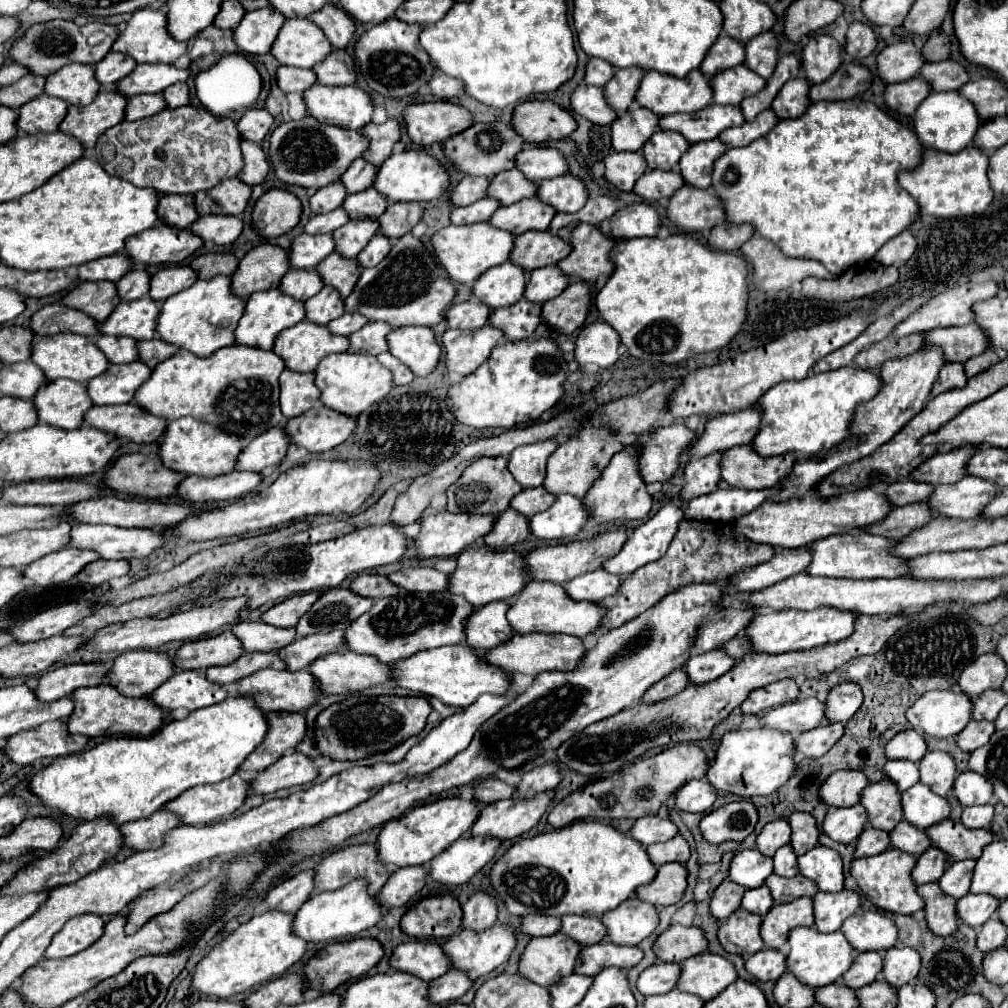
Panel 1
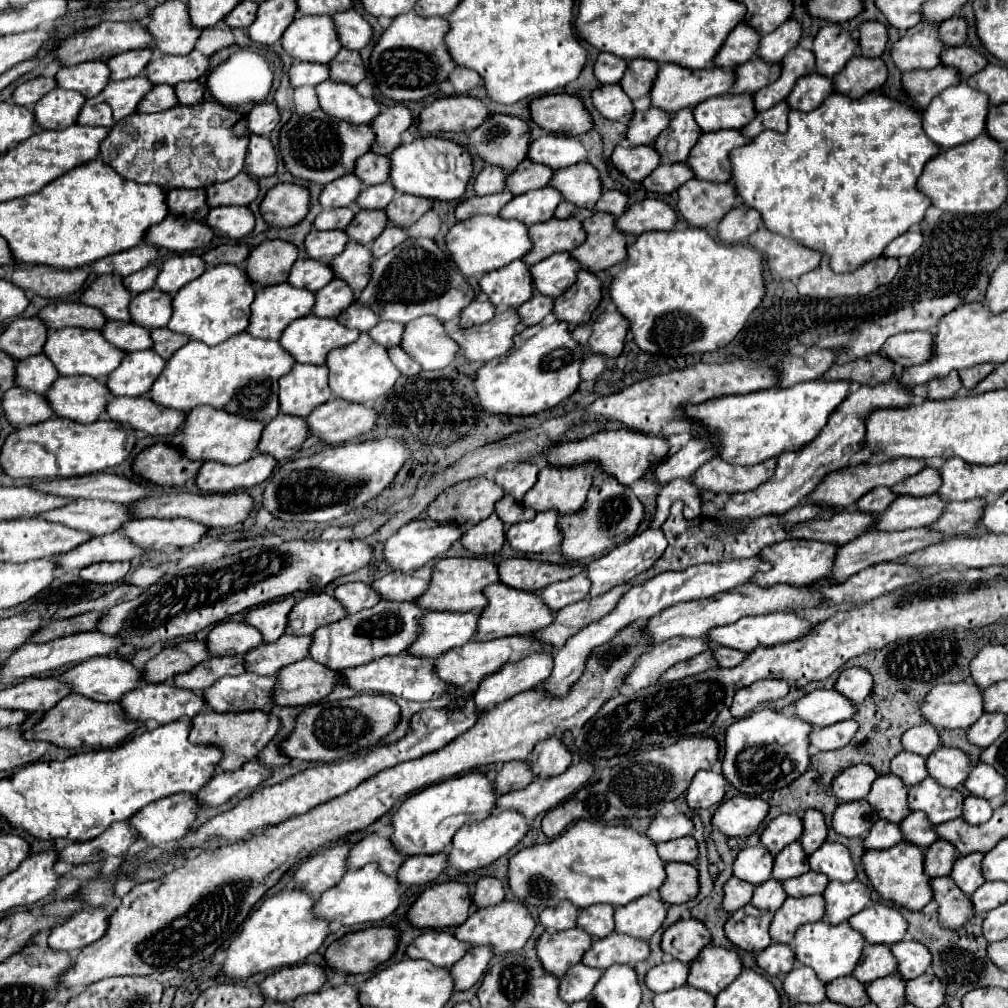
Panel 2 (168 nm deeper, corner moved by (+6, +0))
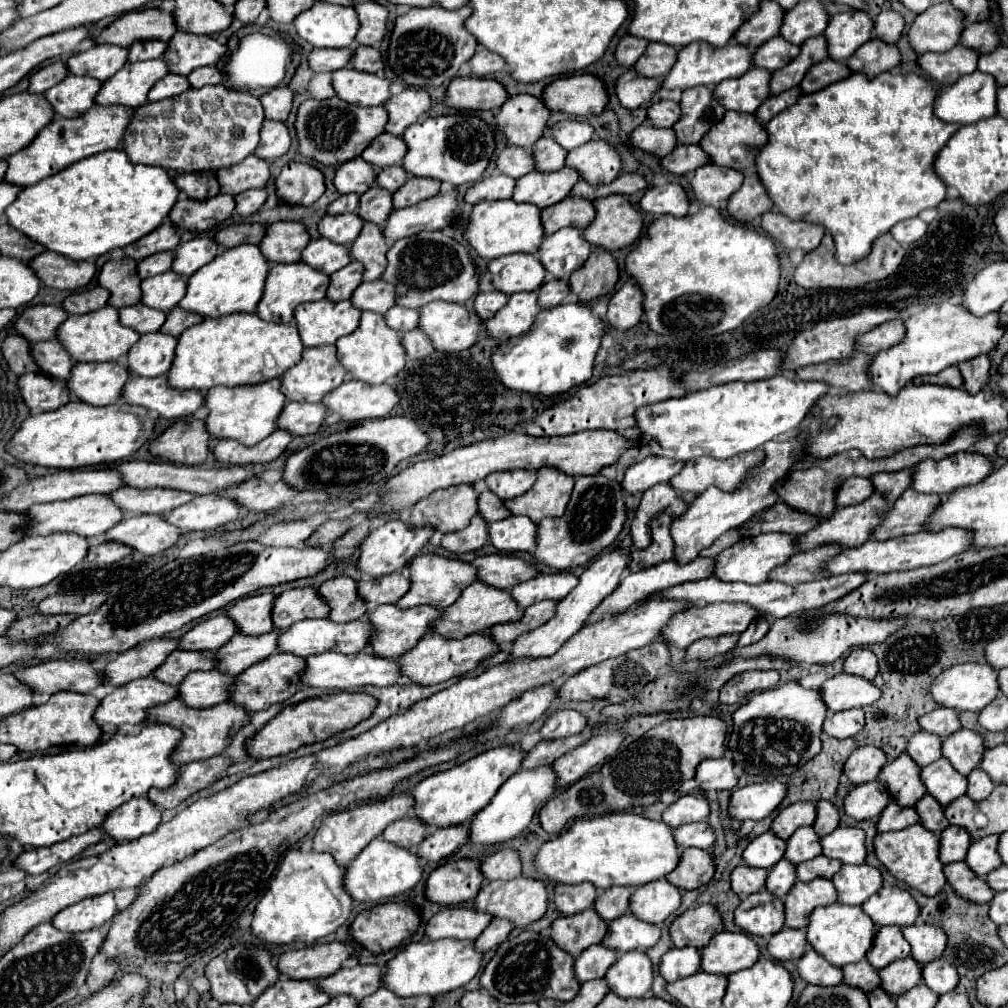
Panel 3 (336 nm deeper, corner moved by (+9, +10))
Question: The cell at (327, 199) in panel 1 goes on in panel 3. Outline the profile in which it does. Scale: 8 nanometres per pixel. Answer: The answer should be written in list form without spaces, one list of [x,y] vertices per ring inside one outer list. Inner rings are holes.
[[[359,156],[337,168],[335,188],[341,194],[349,194],[349,192],[363,194],[367,188],[371,188],[375,184],[375,178],[377,178],[375,168]]]

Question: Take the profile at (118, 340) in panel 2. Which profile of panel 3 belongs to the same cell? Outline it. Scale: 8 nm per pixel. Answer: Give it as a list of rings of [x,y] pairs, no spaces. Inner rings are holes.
[[[135,304],[135,306],[127,306],[119,310],[121,322],[133,330],[137,330],[139,334],[147,334],[147,332],[157,332],[163,322],[167,320],[167,312],[157,310],[157,308],[147,308],[145,304]]]

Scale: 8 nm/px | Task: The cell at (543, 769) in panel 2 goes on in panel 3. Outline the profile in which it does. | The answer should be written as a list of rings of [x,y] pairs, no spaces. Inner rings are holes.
[[[559,710],[551,714],[539,730],[543,740],[555,740],[579,734],[587,726],[587,718],[577,710]]]

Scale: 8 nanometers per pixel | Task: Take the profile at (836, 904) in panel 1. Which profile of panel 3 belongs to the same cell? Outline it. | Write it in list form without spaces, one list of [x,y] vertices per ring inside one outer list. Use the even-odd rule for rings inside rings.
[[[869,864],[843,866],[841,872],[833,876],[833,884],[837,888],[839,902],[863,904],[883,888],[883,878],[881,870]]]

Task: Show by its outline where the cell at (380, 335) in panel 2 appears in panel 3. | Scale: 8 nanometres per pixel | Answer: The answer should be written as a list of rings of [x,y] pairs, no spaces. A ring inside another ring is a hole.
[[[393,306],[387,314],[385,320],[391,328],[397,328],[399,332],[407,332],[417,328],[419,324],[419,310],[411,310],[411,308],[403,308],[403,306]]]

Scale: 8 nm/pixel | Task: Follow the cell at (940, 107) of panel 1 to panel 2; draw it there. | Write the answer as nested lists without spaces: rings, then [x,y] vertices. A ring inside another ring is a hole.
[[[960,82],[958,86],[946,88],[944,94],[932,98],[928,108],[922,112],[922,128],[934,144],[938,144],[942,150],[948,150],[980,136],[984,132],[986,114],[988,114],[988,100],[984,98],[984,94]]]

